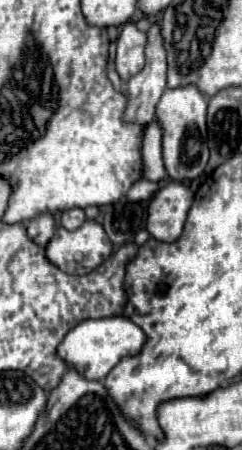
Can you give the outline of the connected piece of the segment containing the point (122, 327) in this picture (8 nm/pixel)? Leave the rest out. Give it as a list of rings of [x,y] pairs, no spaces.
[[[105,317],[105,319],[87,319],[81,321],[75,329],[67,333],[67,337],[59,345],[59,357],[67,361],[73,369],[79,369],[83,377],[87,379],[105,379],[107,373],[125,357],[125,355],[137,355],[143,345],[147,343],[145,331],[135,325],[127,317]]]

